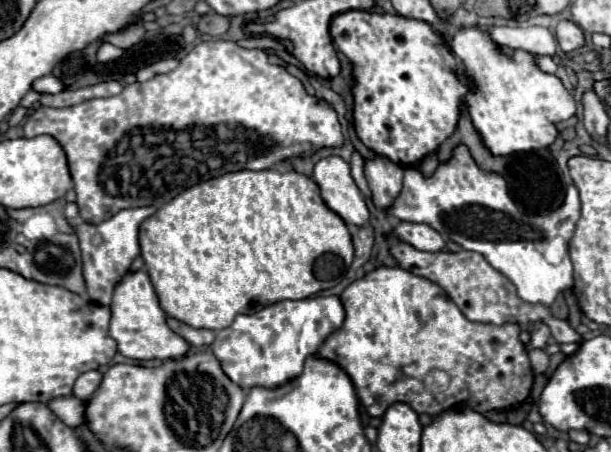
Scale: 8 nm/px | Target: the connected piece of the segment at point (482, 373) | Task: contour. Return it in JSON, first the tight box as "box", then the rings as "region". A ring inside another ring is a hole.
{"box":[317,267,533,417],"region":[[[377,267],[345,287],[341,303],[345,307],[345,321],[319,347],[317,357],[339,365],[351,377],[357,397],[371,417],[383,417],[385,411],[399,401],[407,403],[413,411],[427,413],[431,417],[439,417],[457,405],[467,405],[477,413],[491,409],[507,411],[521,405],[531,391],[533,371],[525,347],[519,341],[519,325],[485,325],[469,321],[457,305],[447,299],[447,293],[425,277],[413,275],[401,267]],[[435,369],[441,369],[451,377],[451,389],[437,395],[425,393],[423,385],[427,373]]]}

